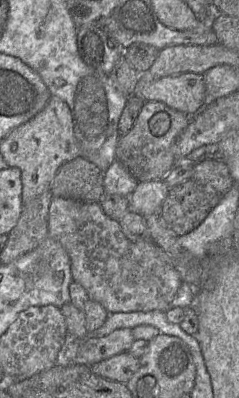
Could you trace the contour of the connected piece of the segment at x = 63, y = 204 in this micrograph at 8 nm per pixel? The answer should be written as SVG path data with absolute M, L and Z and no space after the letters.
M53 197L49 207L48 236L59 241L67 251L74 281L82 285L90 298L100 303L108 313L153 310L165 313L173 306L173 299L183 282L175 263L164 268L144 269L140 266L130 255L131 240L122 231L119 221L107 216L99 203Z

